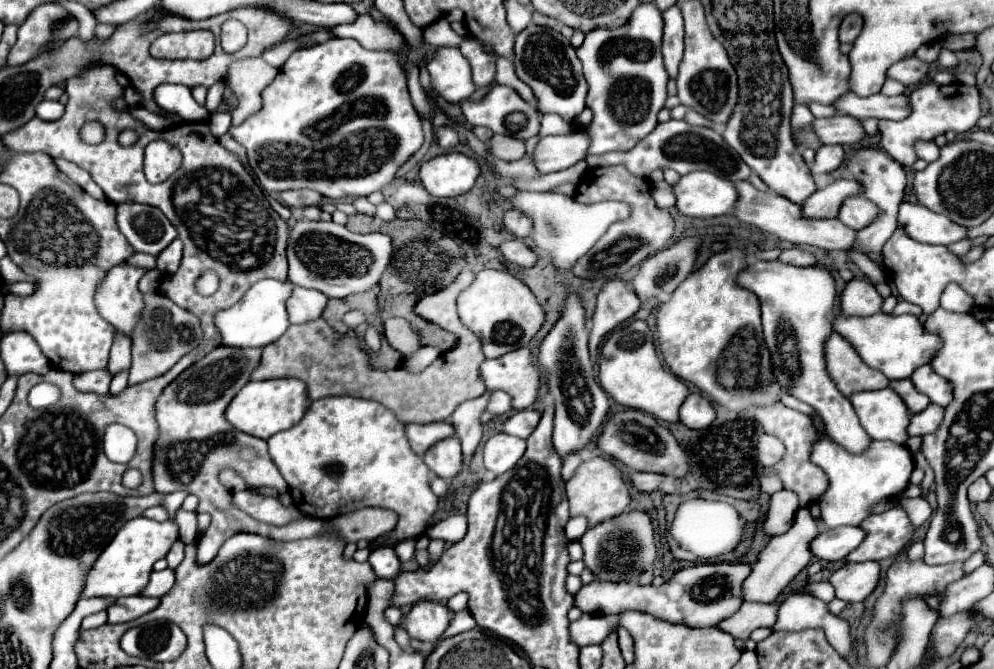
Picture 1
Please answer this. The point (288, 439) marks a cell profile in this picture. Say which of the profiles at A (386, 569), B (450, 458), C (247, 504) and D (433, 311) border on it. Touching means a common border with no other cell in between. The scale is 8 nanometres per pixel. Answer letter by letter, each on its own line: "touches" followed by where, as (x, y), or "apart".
A: touches (381, 546)
B: touches (428, 467)
C: touches (298, 509)
D: touches (364, 398)

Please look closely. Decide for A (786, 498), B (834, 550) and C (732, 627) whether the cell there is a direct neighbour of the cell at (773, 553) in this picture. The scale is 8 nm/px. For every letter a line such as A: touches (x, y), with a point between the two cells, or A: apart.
A: touches (790, 527)
B: touches (812, 542)
C: touches (758, 602)

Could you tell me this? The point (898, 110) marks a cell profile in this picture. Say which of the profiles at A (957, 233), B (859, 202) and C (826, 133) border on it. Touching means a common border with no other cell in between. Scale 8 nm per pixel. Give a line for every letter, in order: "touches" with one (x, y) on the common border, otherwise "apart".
A: apart
B: apart
C: touches (847, 115)

